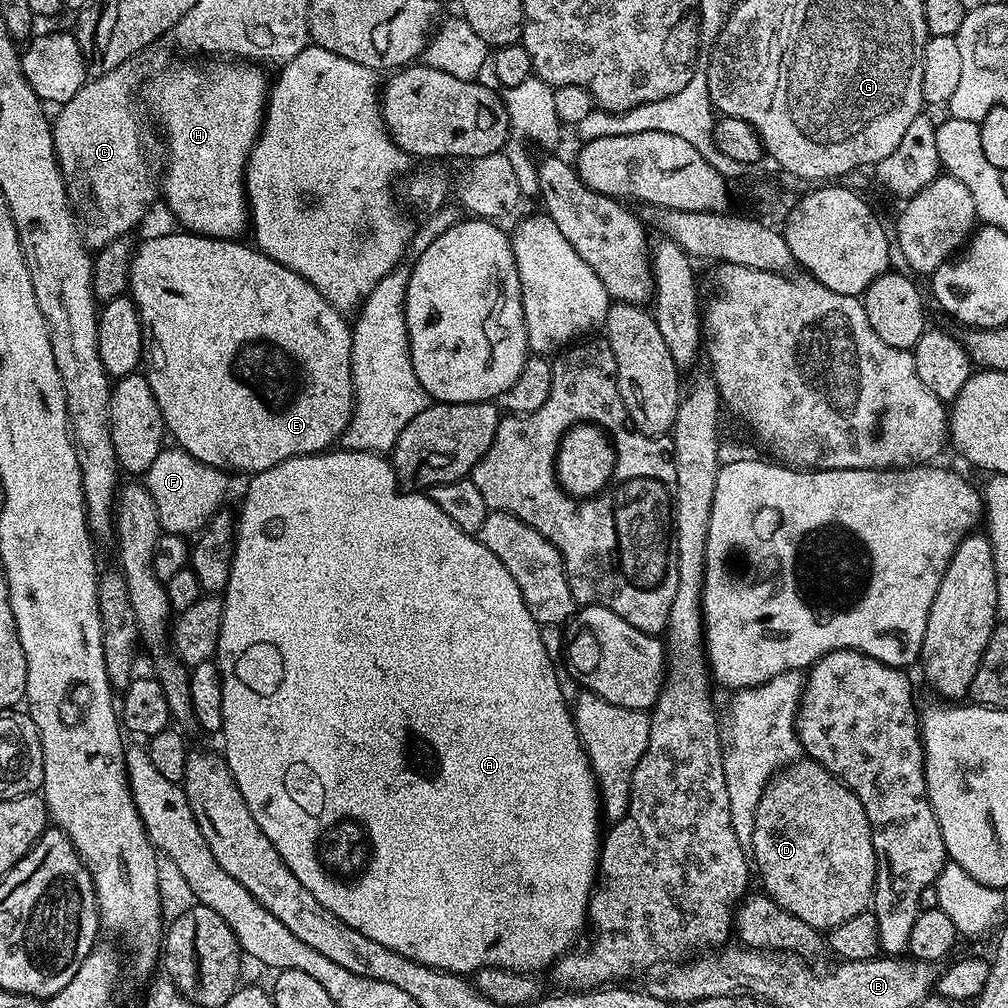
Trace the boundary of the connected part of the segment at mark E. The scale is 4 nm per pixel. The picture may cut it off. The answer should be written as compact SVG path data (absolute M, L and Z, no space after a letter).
M176 230L180 232L168 232L165 236L152 236L144 245L137 247L132 254L132 273L128 275L128 286L130 295L137 308L140 309L140 325L144 327L144 342L146 345L146 375L150 382L150 390L154 390L154 398L158 402L158 410L162 410L162 418L164 426L169 437L172 436L175 443L184 452L190 453L198 462L202 462L206 466L214 466L223 470L225 473L233 474L232 472L248 472L247 474L255 474L257 472L265 472L270 470L270 466L278 466L278 462L286 462L295 456L315 456L325 450L331 449L337 443L348 428L348 423L352 420L353 414L353 388L351 378L351 348L352 348L352 331L350 324L344 320L345 313L336 309L324 295L314 286L310 286L310 282L306 282L306 278L302 278L298 274L294 274L294 270L290 270L286 266L282 266L278 262L274 262L263 252L255 247L247 248L244 244L236 244L235 239L218 240L214 236L202 236L187 230Z

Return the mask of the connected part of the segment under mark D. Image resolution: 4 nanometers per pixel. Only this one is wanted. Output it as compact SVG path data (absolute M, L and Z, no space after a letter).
M801 758L787 765L769 784L768 789L764 792L764 797L760 799L756 807L756 829L752 835L750 856L754 861L755 871L756 868L760 871L760 880L764 883L763 891L773 902L782 906L782 910L794 914L794 918L802 918L802 922L806 922L806 926L831 930L847 922L848 919L854 918L855 915L869 911L872 904L872 894L876 890L876 851L872 833L872 823L868 820L863 802L835 774L826 771L822 765L811 758Z

